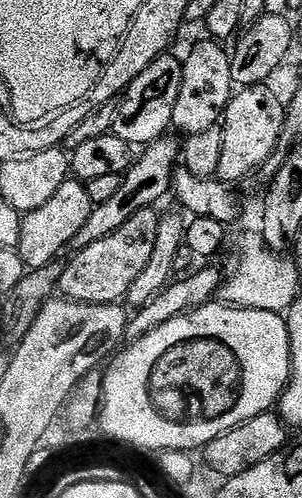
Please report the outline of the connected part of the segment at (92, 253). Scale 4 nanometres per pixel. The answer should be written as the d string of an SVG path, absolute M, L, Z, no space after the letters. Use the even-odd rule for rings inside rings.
M155 208L138 211L114 235L106 235L106 239L98 239L98 243L90 243L90 247L75 250L64 263L60 288L61 298L90 303L91 305L114 305L127 298L134 279L142 271L146 271L146 263L154 252L154 242L158 239L158 223L161 214Z

